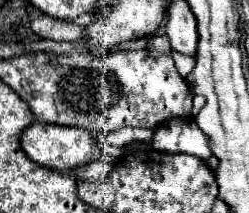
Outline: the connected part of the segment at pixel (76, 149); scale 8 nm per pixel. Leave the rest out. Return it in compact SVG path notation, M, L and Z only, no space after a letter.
M33 122L29 128L25 128L25 132L21 134L21 148L29 156L29 160L33 160L35 164L51 168L51 170L59 170L59 172L67 172L75 166L93 162L101 150L97 140L83 128L41 124L41 122Z

